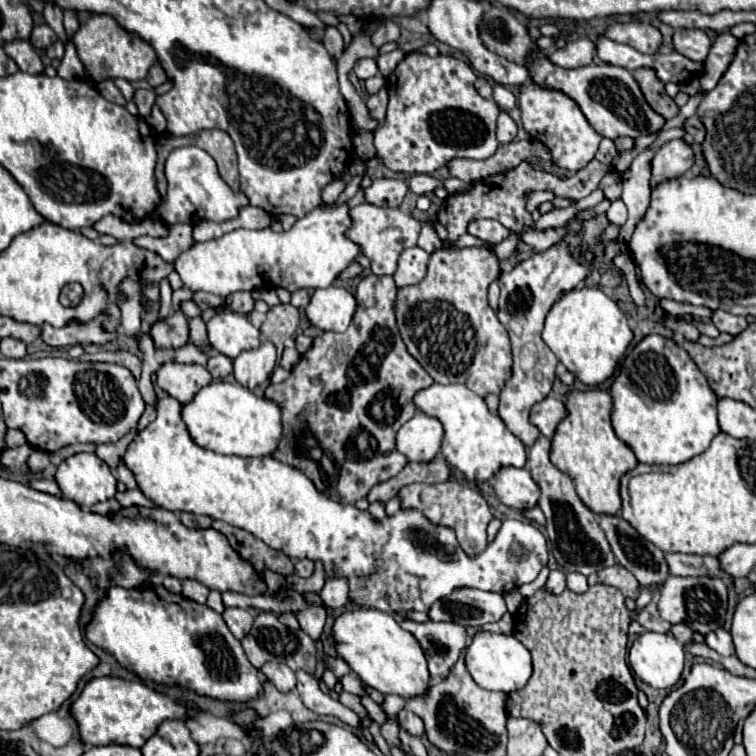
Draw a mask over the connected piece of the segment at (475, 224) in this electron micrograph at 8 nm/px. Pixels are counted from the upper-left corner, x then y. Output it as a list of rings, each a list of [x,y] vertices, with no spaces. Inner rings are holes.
[[[478,219],[478,221],[472,221],[470,227],[468,227],[468,233],[474,235],[474,237],[480,237],[480,239],[492,243],[492,245],[504,241],[510,235],[510,231],[502,223],[494,221],[494,219]]]

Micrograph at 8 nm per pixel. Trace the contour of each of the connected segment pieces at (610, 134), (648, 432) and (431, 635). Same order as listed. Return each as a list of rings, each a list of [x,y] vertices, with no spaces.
[[[542,59],[542,61],[544,63],[530,61],[532,79],[540,85],[554,87],[554,89],[560,89],[566,95],[570,95],[580,105],[584,117],[588,119],[588,123],[594,127],[594,131],[600,137],[608,137],[612,141],[618,139],[618,137],[636,139],[640,135],[656,133],[664,127],[666,119],[652,111],[652,107],[644,99],[636,79],[632,77],[632,73],[628,69],[608,65],[608,63],[592,63],[592,65],[586,65],[586,67],[562,69],[562,73],[554,73],[556,67],[546,59]]]
[[[646,335],[624,357],[618,375],[610,387],[612,395],[612,427],[620,441],[624,441],[636,455],[638,463],[648,465],[678,465],[704,453],[710,441],[720,433],[718,427],[718,397],[708,387],[706,377],[698,371],[688,353],[672,339],[660,335]]]
[[[404,619],[402,629],[410,631],[420,641],[432,677],[448,675],[448,671],[454,667],[468,641],[466,629],[458,623],[448,621],[416,623],[412,619]]]

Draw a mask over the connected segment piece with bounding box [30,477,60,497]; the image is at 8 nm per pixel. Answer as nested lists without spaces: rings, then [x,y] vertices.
[[[38,477],[38,479],[32,479],[30,485],[32,485],[34,489],[38,489],[38,491],[44,491],[44,493],[50,493],[50,495],[60,497],[60,489],[58,489],[58,485],[56,485],[54,481],[48,481],[48,479]]]

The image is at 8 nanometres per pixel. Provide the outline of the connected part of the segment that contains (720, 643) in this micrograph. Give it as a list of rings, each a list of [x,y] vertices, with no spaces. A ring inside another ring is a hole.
[[[718,627],[716,631],[706,635],[706,645],[710,649],[714,649],[720,655],[734,655],[734,645],[732,645],[732,637],[726,629]]]

